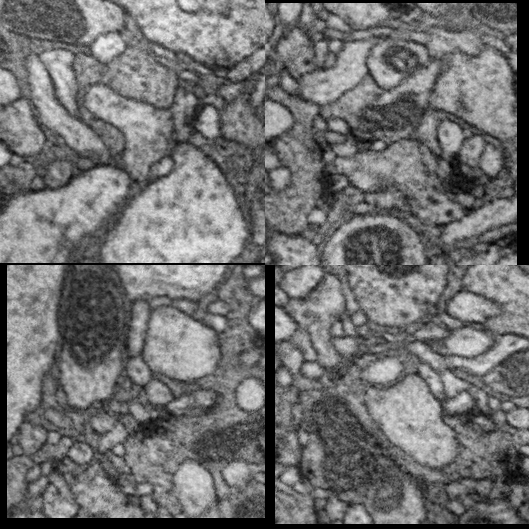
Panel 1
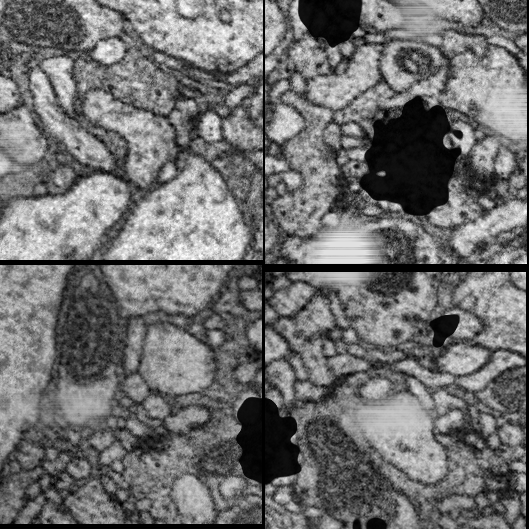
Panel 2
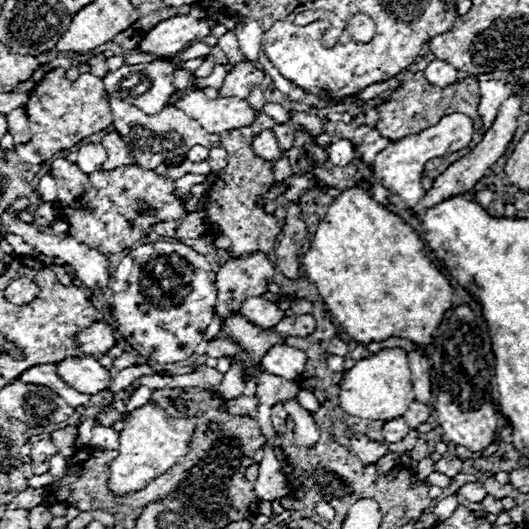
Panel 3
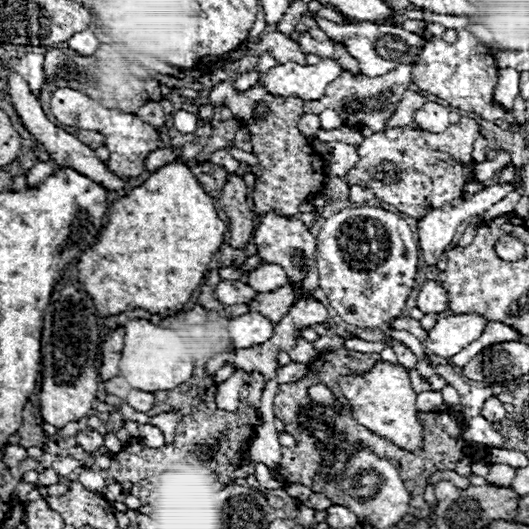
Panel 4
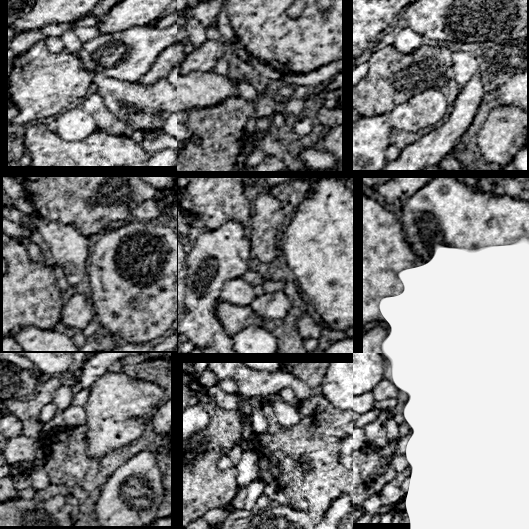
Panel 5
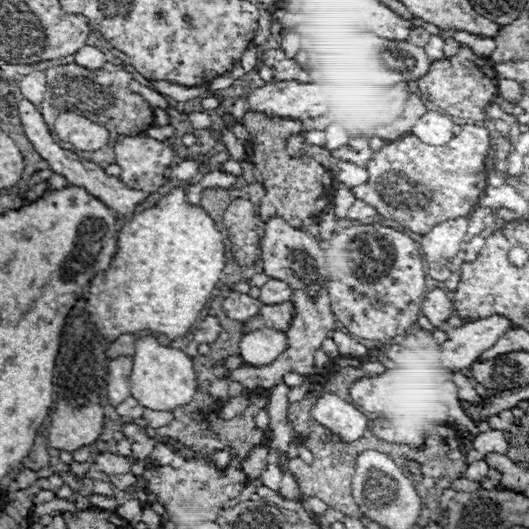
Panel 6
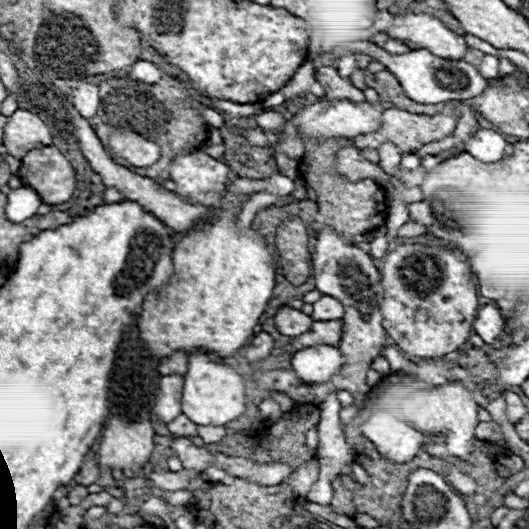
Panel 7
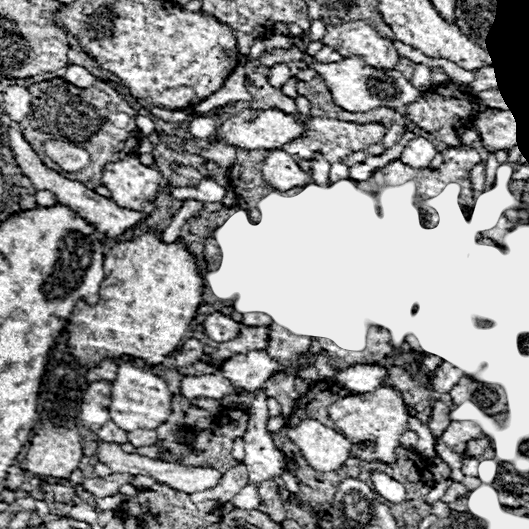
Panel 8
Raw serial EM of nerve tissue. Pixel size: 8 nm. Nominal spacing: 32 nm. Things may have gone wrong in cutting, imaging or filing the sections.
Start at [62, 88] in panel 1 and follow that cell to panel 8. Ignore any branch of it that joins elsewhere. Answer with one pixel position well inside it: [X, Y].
[18, 100]

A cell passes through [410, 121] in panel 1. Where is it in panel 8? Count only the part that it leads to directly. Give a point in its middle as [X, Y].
[334, 139]

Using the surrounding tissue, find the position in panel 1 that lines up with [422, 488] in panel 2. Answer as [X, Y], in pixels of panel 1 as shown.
[429, 470]

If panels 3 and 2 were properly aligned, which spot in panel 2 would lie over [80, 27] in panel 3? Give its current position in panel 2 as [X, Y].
[471, 4]

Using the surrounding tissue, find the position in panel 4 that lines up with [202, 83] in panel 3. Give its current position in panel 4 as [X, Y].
[321, 47]

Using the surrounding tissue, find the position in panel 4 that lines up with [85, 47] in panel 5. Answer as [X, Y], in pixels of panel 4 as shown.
[418, 40]

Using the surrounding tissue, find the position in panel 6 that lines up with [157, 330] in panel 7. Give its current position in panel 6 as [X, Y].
[105, 314]

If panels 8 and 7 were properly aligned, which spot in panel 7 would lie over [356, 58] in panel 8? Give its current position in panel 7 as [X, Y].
[426, 51]

